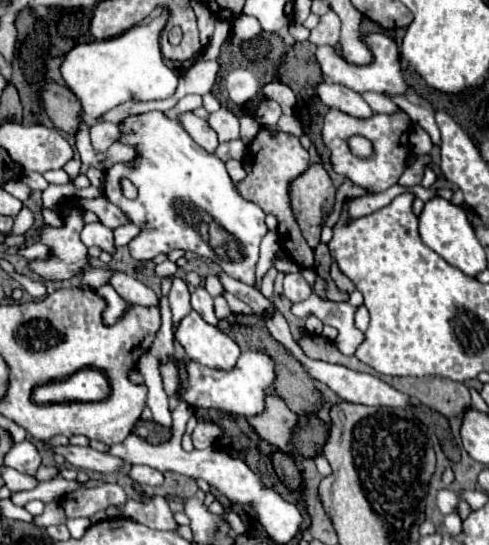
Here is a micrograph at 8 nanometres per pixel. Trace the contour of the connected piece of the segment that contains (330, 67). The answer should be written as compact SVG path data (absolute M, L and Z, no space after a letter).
M368 34L364 38L366 46L372 50L372 56L374 60L366 66L356 66L356 64L348 64L332 46L320 46L318 52L316 52L316 58L320 62L320 68L322 68L322 74L328 82L334 82L334 84L342 84L358 94L364 94L364 92L376 92L376 94L388 94L388 96L404 96L412 86L408 84L404 72L402 72L402 66L400 66L400 58L398 58L398 46L392 38L388 38L386 34Z

